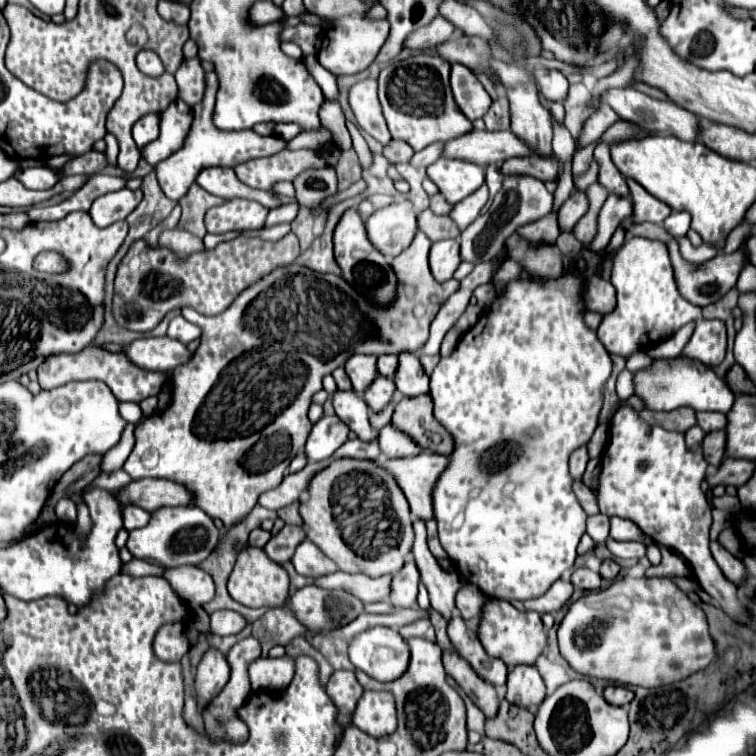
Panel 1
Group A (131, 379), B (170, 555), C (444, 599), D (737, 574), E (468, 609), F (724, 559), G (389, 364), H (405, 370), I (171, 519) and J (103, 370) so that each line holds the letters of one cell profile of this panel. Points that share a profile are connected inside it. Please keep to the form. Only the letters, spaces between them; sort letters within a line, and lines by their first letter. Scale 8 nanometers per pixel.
A J
B I
C
D F
E
G
H

